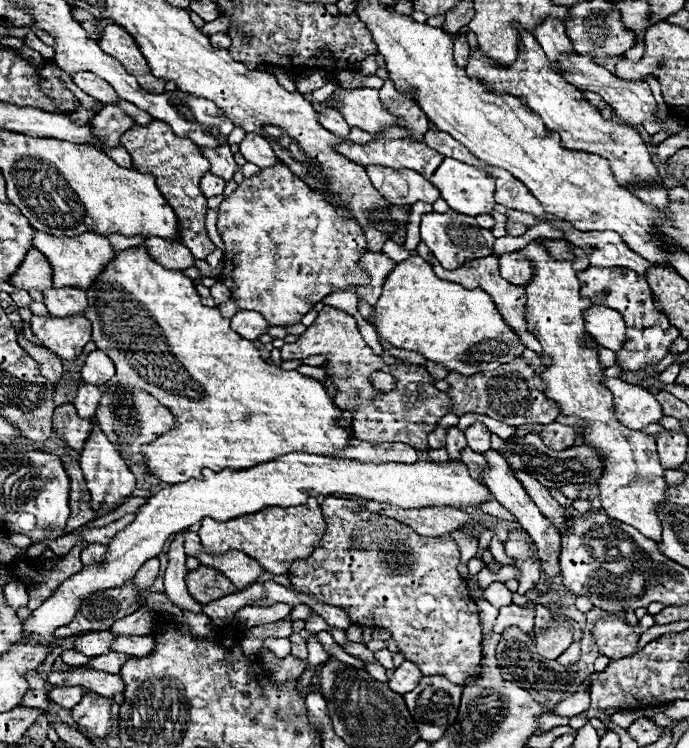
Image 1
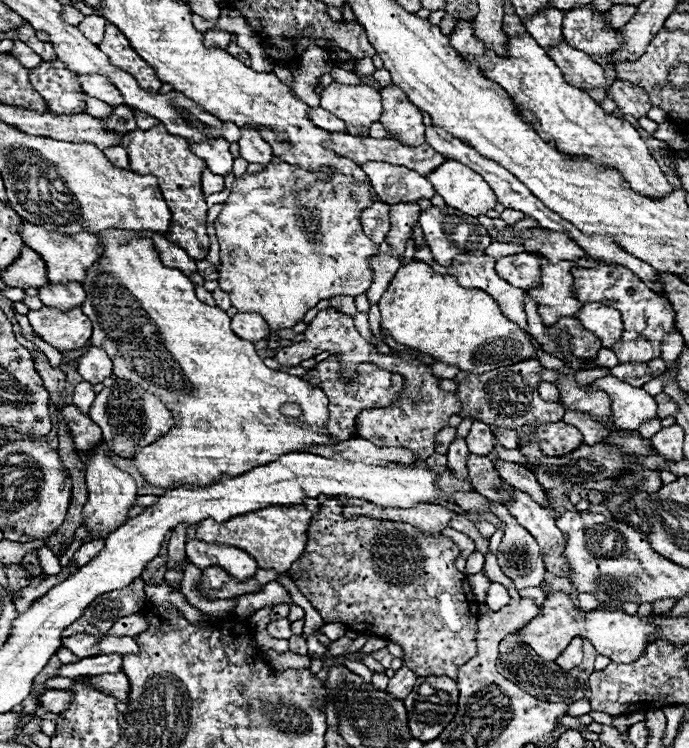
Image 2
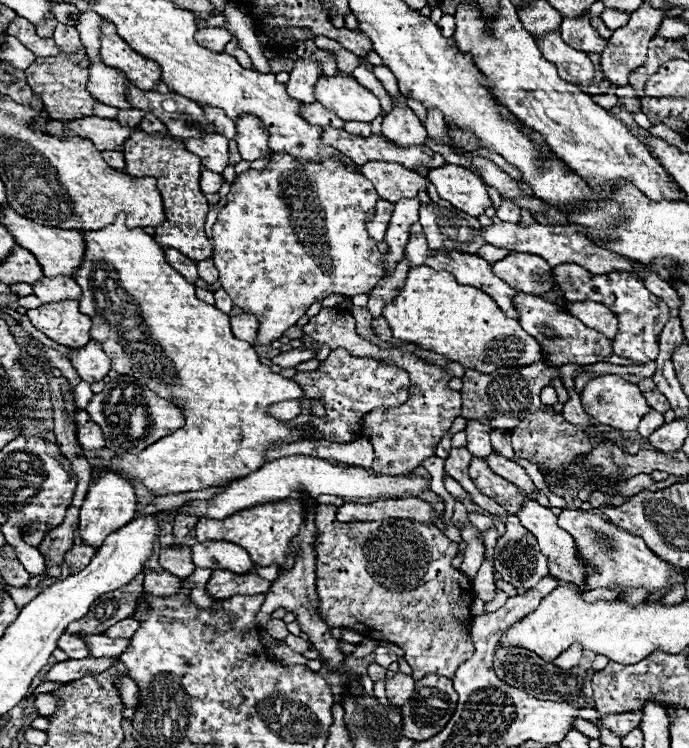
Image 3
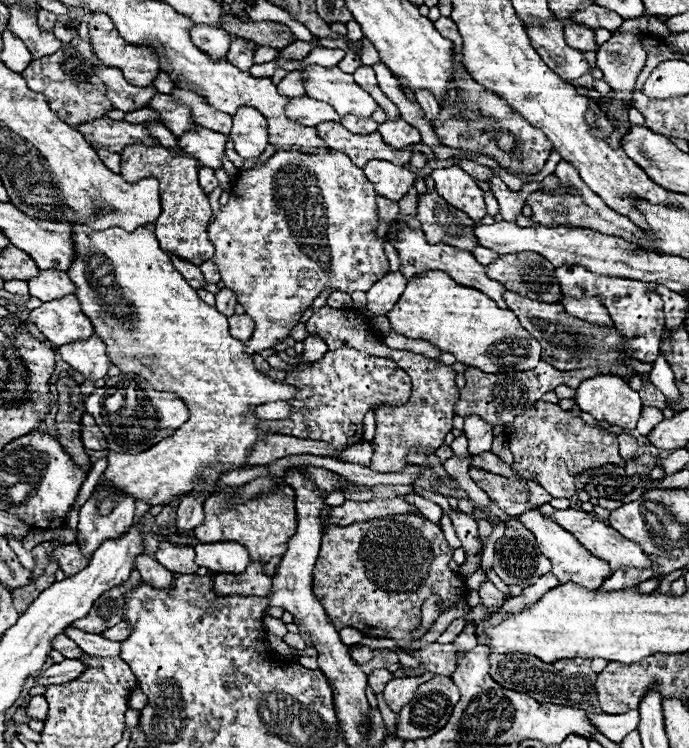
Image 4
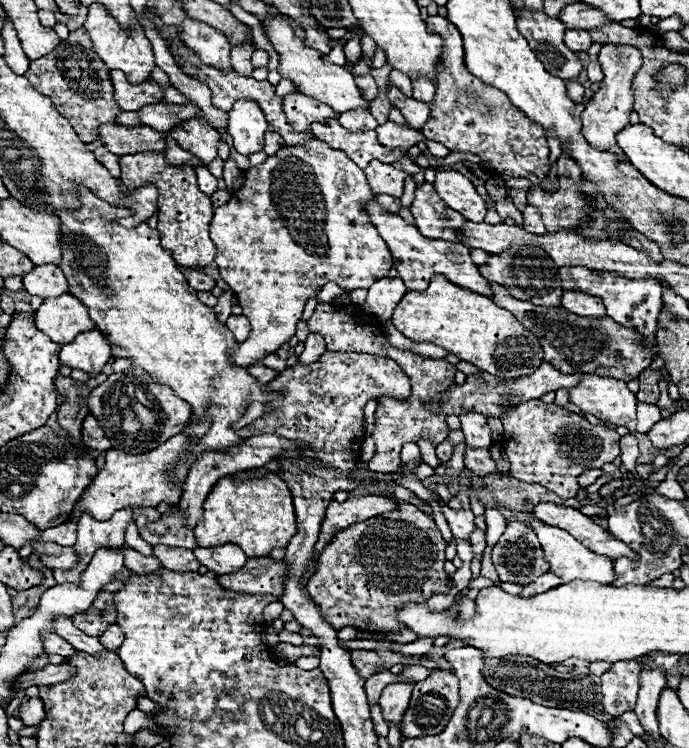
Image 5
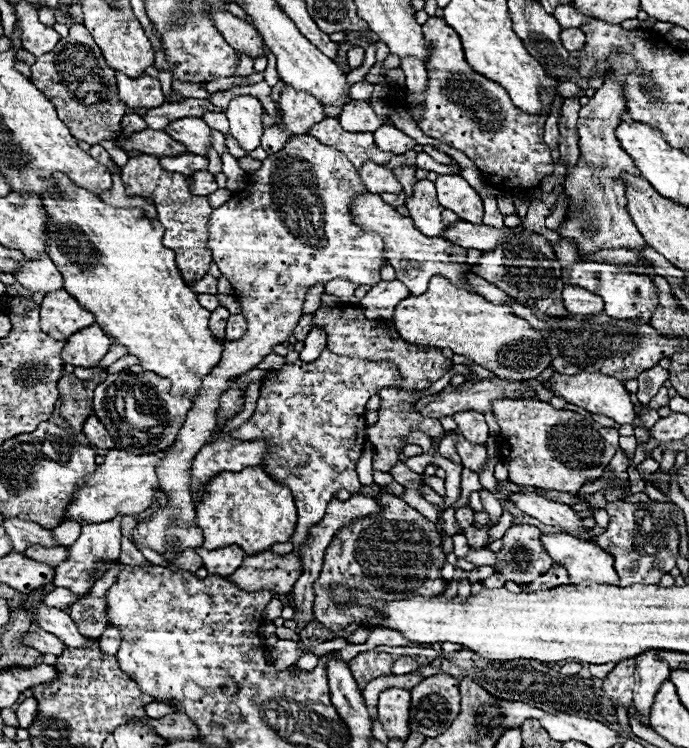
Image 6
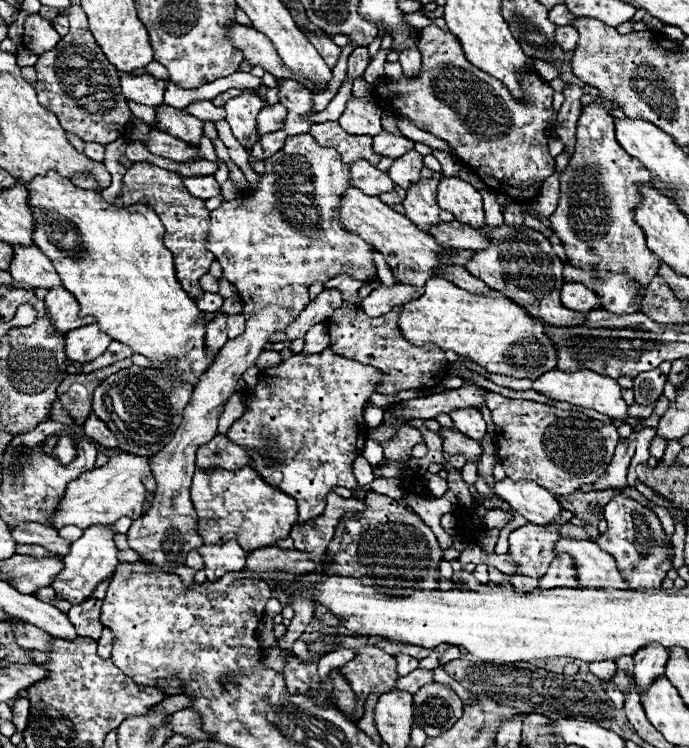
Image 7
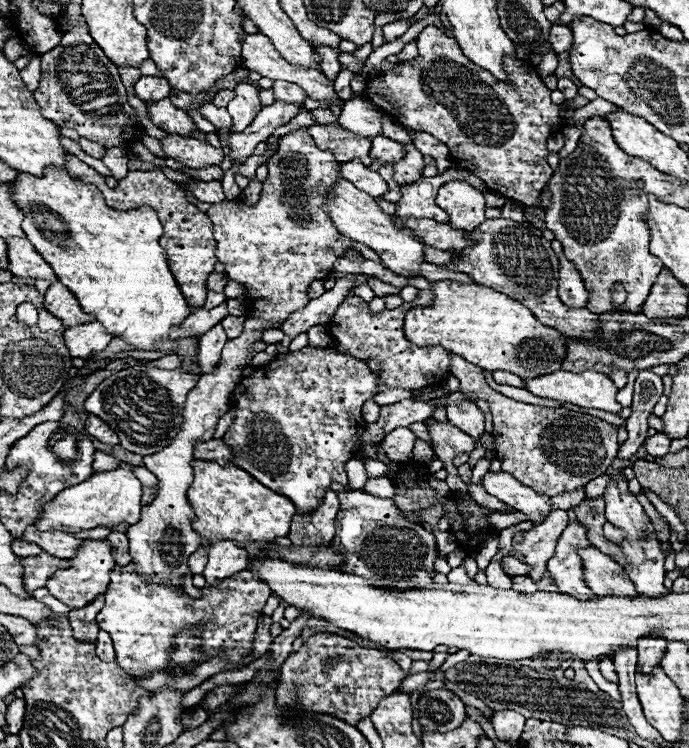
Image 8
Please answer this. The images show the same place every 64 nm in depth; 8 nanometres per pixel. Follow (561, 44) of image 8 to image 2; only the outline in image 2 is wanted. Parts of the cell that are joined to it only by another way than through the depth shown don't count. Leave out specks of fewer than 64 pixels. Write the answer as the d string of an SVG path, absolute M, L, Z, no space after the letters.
M584 6L564 16L562 36L576 50L584 50L586 54L608 56L612 50L620 48L622 40L618 36L618 30L606 28L610 26L604 14L596 16L590 6Z

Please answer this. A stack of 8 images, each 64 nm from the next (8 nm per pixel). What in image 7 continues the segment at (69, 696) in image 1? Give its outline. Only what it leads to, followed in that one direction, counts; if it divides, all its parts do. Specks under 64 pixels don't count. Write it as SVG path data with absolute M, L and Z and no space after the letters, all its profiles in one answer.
M18 698L18 700L14 700L14 704L12 704L12 724L14 724L14 728L20 732L20 730L24 730L24 724L26 724L26 720L28 720L28 710L30 710L30 702L26 700L26 698Z

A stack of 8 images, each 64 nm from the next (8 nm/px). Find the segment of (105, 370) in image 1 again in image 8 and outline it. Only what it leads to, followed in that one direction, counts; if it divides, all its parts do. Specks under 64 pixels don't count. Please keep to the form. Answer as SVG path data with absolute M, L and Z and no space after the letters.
M90 322L88 326L70 326L64 330L64 342L72 354L72 358L90 358L90 354L98 354L108 346L112 334L100 322Z

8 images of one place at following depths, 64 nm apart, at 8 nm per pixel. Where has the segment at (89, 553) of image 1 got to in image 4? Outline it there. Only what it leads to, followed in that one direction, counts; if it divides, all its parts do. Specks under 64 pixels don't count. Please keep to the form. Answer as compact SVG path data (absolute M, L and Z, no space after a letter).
M78 544L58 546L58 548L52 552L52 558L58 560L60 570L64 570L64 574L68 574L68 576L78 574L80 570L84 570L84 566L88 566L88 558L82 556Z

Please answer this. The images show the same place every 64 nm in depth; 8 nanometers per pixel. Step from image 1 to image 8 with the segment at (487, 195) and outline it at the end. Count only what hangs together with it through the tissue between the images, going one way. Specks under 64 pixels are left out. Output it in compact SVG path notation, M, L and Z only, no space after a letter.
M454 180L440 186L436 204L450 216L450 226L460 230L474 230L480 222L486 220L484 216L484 196L474 186Z

